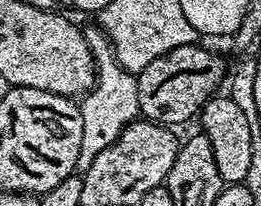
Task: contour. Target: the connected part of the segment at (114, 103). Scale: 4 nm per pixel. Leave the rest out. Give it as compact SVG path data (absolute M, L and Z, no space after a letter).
M98 27L89 30L90 53L94 56L96 81L99 86L106 88L106 101L81 102L82 111L82 150L78 156L79 166L85 167L104 151L104 147L110 147L116 143L116 139L133 121L139 120L138 111L138 79L135 74L128 72L117 61L114 47L109 38Z

